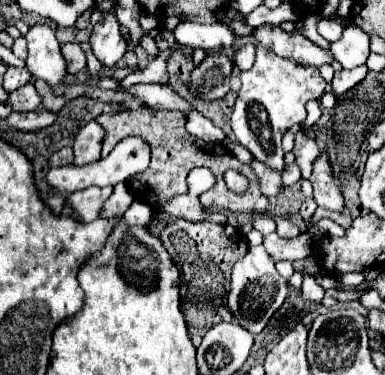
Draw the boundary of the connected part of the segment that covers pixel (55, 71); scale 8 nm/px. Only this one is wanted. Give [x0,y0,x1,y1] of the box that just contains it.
[25,23,67,85]

